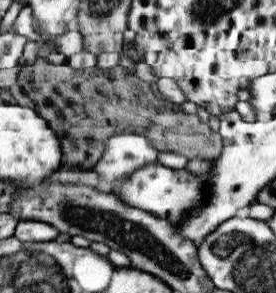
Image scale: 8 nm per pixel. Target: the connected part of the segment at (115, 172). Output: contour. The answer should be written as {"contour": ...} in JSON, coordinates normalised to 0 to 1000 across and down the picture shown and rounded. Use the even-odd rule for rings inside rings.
{"contour":[[[438,451],[413,457],[377,488],[373,522],[366,536],[341,556],[333,573],[348,587],[370,628],[373,645],[395,642],[449,604],[460,604],[486,580],[504,577],[529,556],[558,553],[569,546],[572,512],[558,498],[543,498],[540,474],[529,461],[486,457],[475,451]]]}

